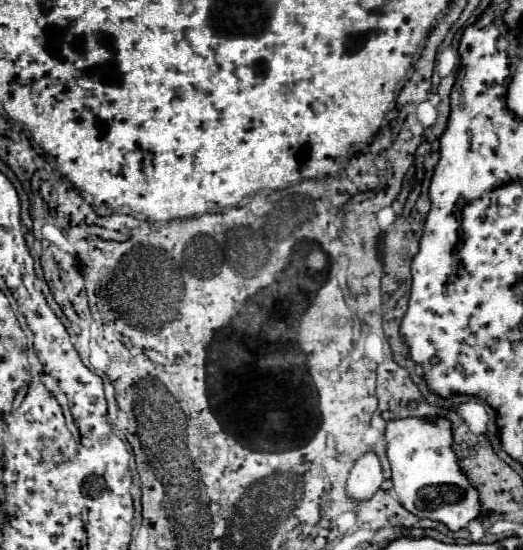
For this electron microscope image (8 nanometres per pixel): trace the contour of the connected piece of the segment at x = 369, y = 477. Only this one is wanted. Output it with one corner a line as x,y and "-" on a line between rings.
367,451
355,461
349,473
347,495
357,501
365,501
375,495
381,483
383,483
383,471
381,471
379,457
373,451

